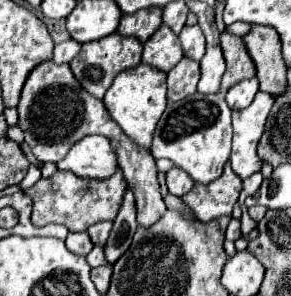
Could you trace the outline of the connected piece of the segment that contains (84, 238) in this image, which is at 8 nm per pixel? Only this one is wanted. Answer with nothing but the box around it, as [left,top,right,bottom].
[66,232,93,256]

